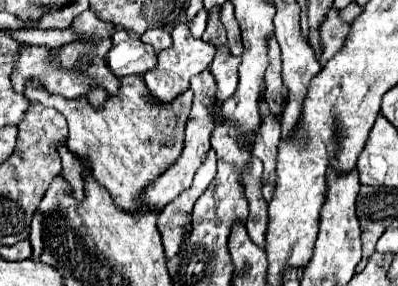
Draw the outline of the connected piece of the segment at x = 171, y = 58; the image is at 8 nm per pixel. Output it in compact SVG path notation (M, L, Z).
M185 23L177 25L173 29L171 37L173 37L173 45L169 49L163 49L157 55L157 59L159 59L157 69L153 69L153 71L149 71L145 75L145 83L147 83L149 91L151 91L151 95L157 101L161 101L161 103L169 103L179 93L187 91L191 77L197 75L197 73L201 73L205 67L209 67L209 63L213 61L213 55L215 55L215 47L211 43L201 41L201 39L193 39L193 35L191 35L191 31L189 31L189 27Z

